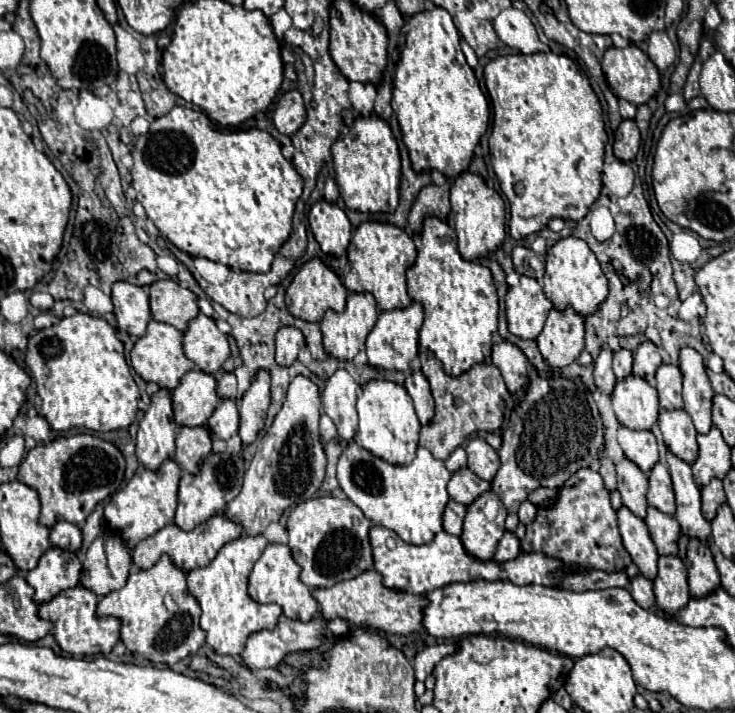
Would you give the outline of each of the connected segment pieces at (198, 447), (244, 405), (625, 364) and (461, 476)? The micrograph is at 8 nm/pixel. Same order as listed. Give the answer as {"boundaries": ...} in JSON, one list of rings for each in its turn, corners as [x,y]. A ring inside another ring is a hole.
{"boundaries":[[[[181,426],[177,434],[175,460],[187,472],[197,472],[203,456],[211,452],[211,432],[205,426]]],[[[259,368],[251,388],[245,392],[245,396],[239,402],[239,414],[241,414],[241,424],[239,424],[239,436],[243,444],[249,444],[257,440],[259,432],[263,430],[265,424],[265,412],[271,402],[271,376],[265,368]]],[[[619,348],[615,350],[613,356],[613,372],[617,376],[617,380],[621,380],[623,376],[631,374],[631,362],[633,362],[633,352],[627,348]]],[[[459,468],[457,472],[453,472],[449,484],[447,484],[447,492],[453,500],[461,502],[461,504],[471,504],[475,500],[475,496],[479,496],[481,492],[485,492],[487,488],[491,488],[489,482],[481,480],[477,474],[473,474],[469,468]]]]}

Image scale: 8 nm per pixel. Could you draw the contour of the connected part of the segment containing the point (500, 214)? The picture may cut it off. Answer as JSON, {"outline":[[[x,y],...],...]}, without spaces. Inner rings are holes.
{"outline":[[[473,172],[459,174],[451,184],[451,214],[455,218],[455,232],[459,252],[467,260],[485,256],[501,246],[505,238],[505,202],[485,184],[483,176]]]}

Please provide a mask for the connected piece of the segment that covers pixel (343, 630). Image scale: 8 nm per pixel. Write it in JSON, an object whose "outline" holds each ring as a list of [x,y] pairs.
{"outline":[[[335,618],[327,622],[327,628],[335,634],[335,636],[345,636],[349,632],[349,624],[343,618]]]}

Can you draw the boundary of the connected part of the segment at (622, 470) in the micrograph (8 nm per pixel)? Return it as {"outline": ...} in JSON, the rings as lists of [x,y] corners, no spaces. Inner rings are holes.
{"outline":[[[623,458],[615,468],[617,468],[617,490],[621,492],[623,504],[631,512],[643,518],[647,508],[647,500],[645,500],[647,474],[629,458]]]}

